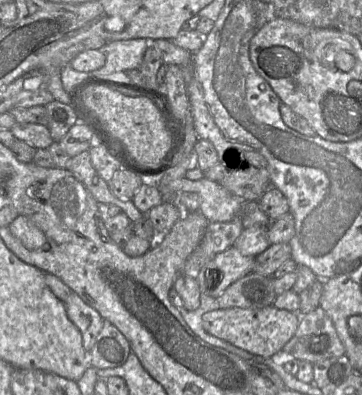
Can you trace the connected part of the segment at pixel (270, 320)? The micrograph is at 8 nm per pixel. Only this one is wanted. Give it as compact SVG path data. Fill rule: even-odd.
M274 305L262 308L216 309L202 316L202 326L209 334L264 359L283 350L285 344L294 336L299 321L298 313L278 309Z

